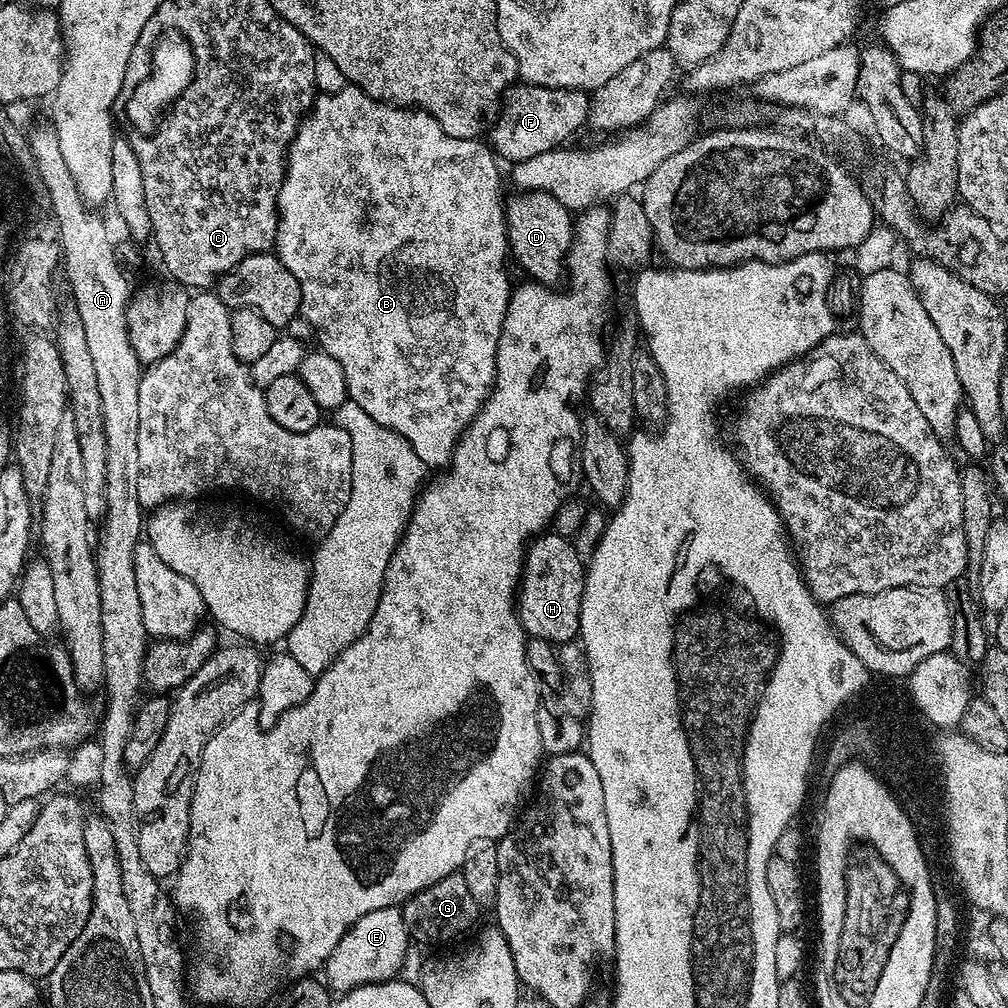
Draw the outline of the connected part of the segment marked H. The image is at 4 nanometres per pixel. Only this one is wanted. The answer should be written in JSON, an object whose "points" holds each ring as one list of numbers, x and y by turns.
{"points":[[548,530,536,537,524,554,524,573,520,576,518,589,518,615,525,633,534,639,544,639,553,646,571,644,580,635,580,611,584,593,586,566,578,560,573,541,566,536]]}

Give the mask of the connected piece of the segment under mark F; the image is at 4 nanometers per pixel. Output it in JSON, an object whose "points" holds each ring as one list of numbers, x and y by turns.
{"points":[[527,82,517,83,499,109,500,117,490,132,489,145,501,161,507,162,534,158,546,154,546,150,567,145,571,141,568,139,588,124,589,99,589,93,579,88,547,88]]}

